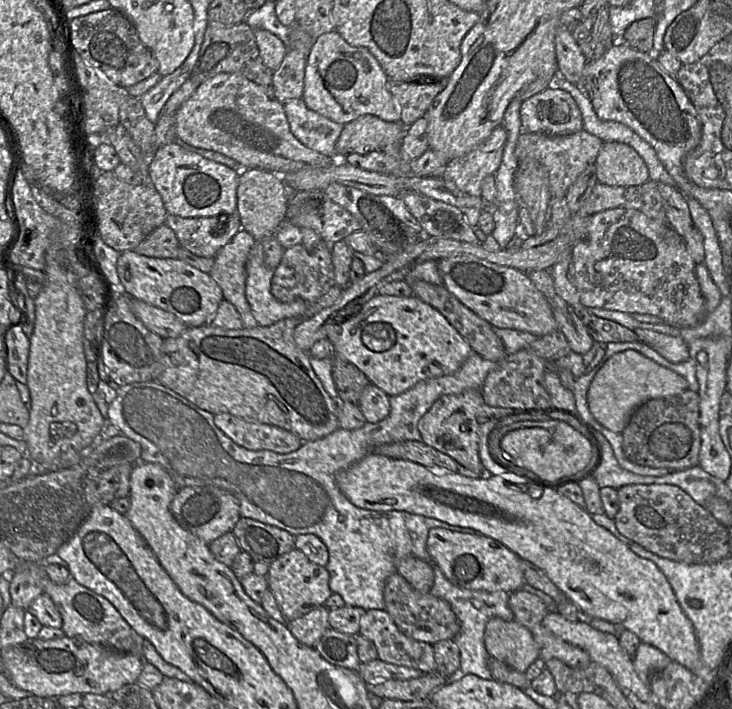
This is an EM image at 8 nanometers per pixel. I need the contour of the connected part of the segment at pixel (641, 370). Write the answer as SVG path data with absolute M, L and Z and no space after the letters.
M634 350L614 354L594 376L587 391L587 404L593 417L612 432L621 433L631 415L644 402L675 396L688 389L687 380Z

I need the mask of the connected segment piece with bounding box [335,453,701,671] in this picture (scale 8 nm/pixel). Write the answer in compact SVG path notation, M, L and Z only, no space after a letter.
M369 453L362 460L339 471L335 475L335 481L340 491L351 501L351 503L359 508L372 511L406 511L411 514L434 518L453 526L472 528L480 532L482 535L500 542L518 555L522 560L527 560L542 569L548 578L580 608L583 615L587 618L603 619L615 624L619 628L628 629L634 632L640 638L641 642L648 643L658 648L668 655L672 661L678 662L690 671L700 669L701 657L694 626L681 608L672 586L663 572L654 562L638 556L626 544L617 539L610 531L596 524L591 518L590 513L588 513L585 508L575 504L569 498L558 493L557 490L544 488L539 498L532 498L532 496L525 492L526 488L540 488L539 486L541 483L534 482L528 477L522 477L521 475L511 476L509 472L507 472L502 475L483 474L479 478L467 478L453 472L438 472L409 460L392 459L385 455L376 453Z

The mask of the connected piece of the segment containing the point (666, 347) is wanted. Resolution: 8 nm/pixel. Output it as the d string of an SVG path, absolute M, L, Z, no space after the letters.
M636 329L639 340L657 351L672 363L680 363L689 359L687 343L680 337L673 337L648 329Z

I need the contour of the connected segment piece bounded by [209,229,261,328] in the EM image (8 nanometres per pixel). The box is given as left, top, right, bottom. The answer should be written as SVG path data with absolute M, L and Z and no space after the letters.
M243 229L239 230L233 238L218 251L214 258L213 267L209 272L210 277L221 288L223 298L230 302L240 314L244 328L254 328L258 325L245 296L247 278L246 263L252 247L258 241L261 240L255 240Z

